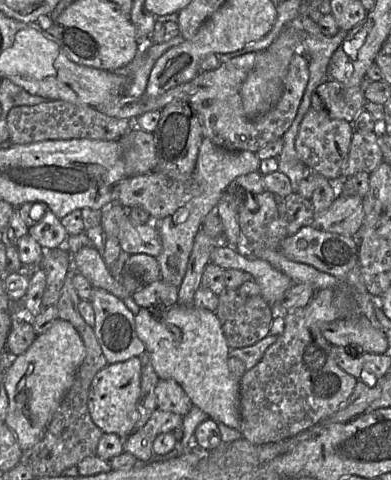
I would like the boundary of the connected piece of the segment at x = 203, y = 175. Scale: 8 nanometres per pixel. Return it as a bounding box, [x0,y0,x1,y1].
[156,137,260,287]

